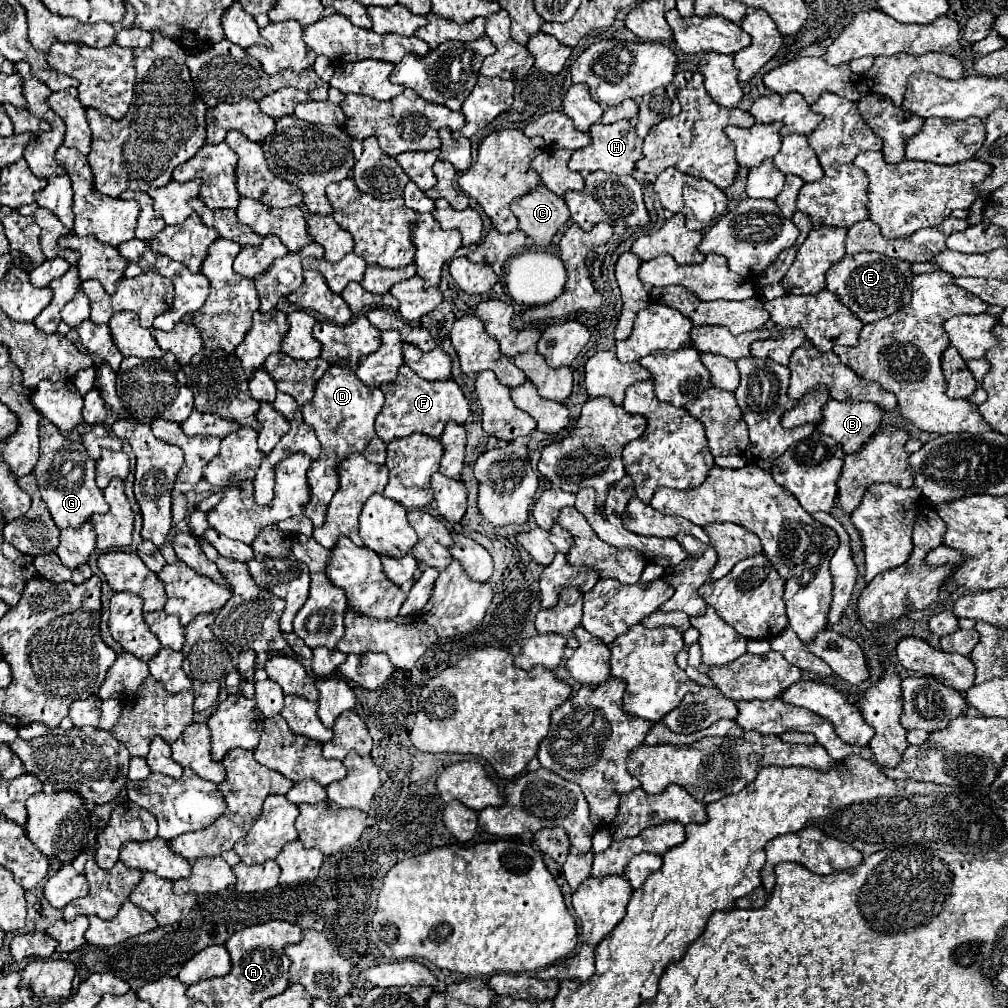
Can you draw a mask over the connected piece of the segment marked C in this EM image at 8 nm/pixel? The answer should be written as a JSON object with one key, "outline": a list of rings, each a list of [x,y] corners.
{"outline":[[[543,184],[511,202],[511,212],[535,246],[549,246],[551,236],[569,220],[569,208],[563,198],[549,192]]]}

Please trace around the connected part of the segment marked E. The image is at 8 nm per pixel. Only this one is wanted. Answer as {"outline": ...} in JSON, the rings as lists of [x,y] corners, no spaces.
{"outline":[[[859,252],[855,256],[843,256],[839,264],[829,268],[827,290],[839,296],[843,306],[847,306],[863,324],[867,324],[883,320],[907,306],[911,300],[911,280],[911,262],[895,260],[877,252]]]}

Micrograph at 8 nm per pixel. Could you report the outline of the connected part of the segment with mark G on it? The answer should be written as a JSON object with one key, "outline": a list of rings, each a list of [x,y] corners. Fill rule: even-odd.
{"outline":[[[41,414],[39,422],[39,438],[41,438],[41,456],[35,466],[37,484],[41,490],[41,498],[45,500],[57,528],[79,528],[83,522],[89,520],[91,514],[107,512],[109,504],[103,498],[103,490],[95,484],[95,460],[87,456],[87,450],[81,442],[71,442],[59,434],[59,430]],[[73,460],[75,468],[69,474],[61,474],[63,462]]]}

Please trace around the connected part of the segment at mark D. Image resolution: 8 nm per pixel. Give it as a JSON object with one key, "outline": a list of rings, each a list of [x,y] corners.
{"outline":[[[331,364],[329,370],[323,374],[323,380],[315,384],[315,396],[311,398],[311,404],[305,404],[303,420],[309,424],[319,442],[321,442],[321,454],[319,460],[313,460],[307,470],[307,480],[311,488],[311,500],[307,502],[303,516],[307,516],[315,528],[323,526],[325,522],[325,510],[331,502],[335,490],[337,490],[337,464],[351,456],[353,452],[363,452],[367,444],[377,436],[375,434],[375,416],[383,408],[383,392],[377,386],[365,386],[357,380],[355,372],[347,372],[343,364]]]}

